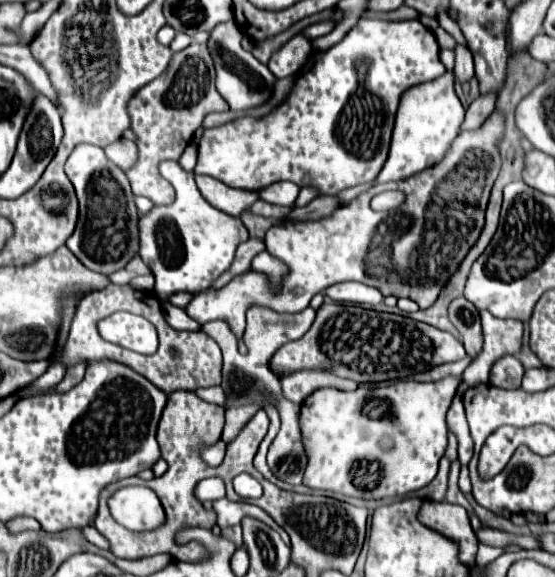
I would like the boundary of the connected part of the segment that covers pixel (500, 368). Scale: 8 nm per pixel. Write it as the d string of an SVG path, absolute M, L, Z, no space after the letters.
M501 357L493 369L491 369L491 383L495 387L503 387L503 389L517 389L521 387L521 379L525 375L525 367L519 359L515 357Z

